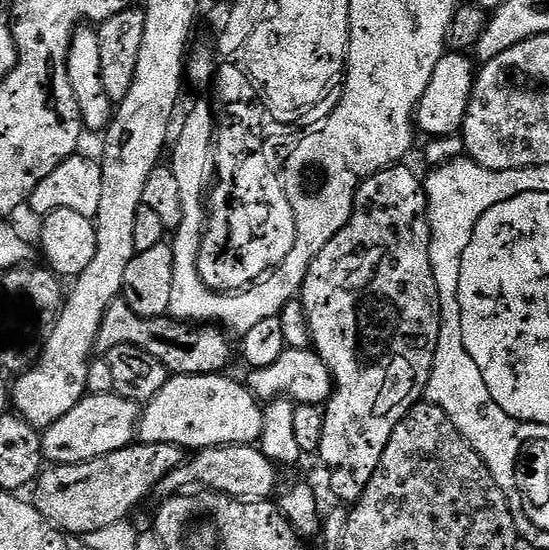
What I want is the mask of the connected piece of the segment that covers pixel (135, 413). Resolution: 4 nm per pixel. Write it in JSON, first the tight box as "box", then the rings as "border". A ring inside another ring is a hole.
{"box":[41,392,142,465],"border":[[[115,392],[95,395],[89,393],[59,423],[51,423],[49,429],[44,430],[41,442],[45,452],[45,461],[55,465],[74,465],[75,463],[87,463],[91,459],[99,459],[103,455],[111,455],[123,447],[134,444],[139,437],[142,406],[131,399],[123,399]]]}

